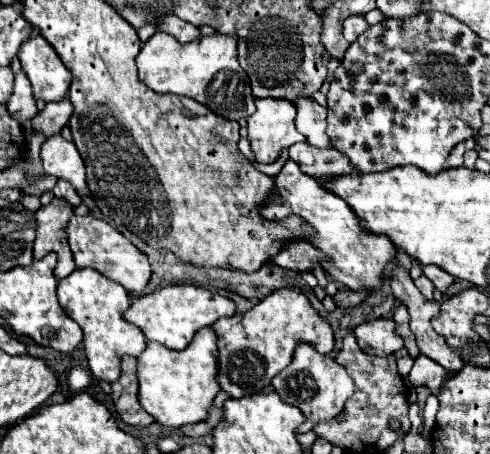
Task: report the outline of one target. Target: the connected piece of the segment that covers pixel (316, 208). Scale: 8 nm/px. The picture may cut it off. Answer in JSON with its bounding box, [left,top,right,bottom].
[261,160,395,290]

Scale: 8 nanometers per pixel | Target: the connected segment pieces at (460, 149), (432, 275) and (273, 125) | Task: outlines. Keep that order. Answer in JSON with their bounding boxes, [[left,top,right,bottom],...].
[[443,142,467,169],[419,264,455,292],[247,100,305,164]]

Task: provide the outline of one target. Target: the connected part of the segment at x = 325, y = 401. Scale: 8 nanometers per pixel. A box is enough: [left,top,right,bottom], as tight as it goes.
[273,344,355,432]

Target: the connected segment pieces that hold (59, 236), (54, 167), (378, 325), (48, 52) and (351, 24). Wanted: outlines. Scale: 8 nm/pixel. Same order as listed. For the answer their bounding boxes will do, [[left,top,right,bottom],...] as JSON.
[[33,198,75,280],[41,134,87,192],[353,318,403,356],[19,36,71,102],[343,16,369,42]]

